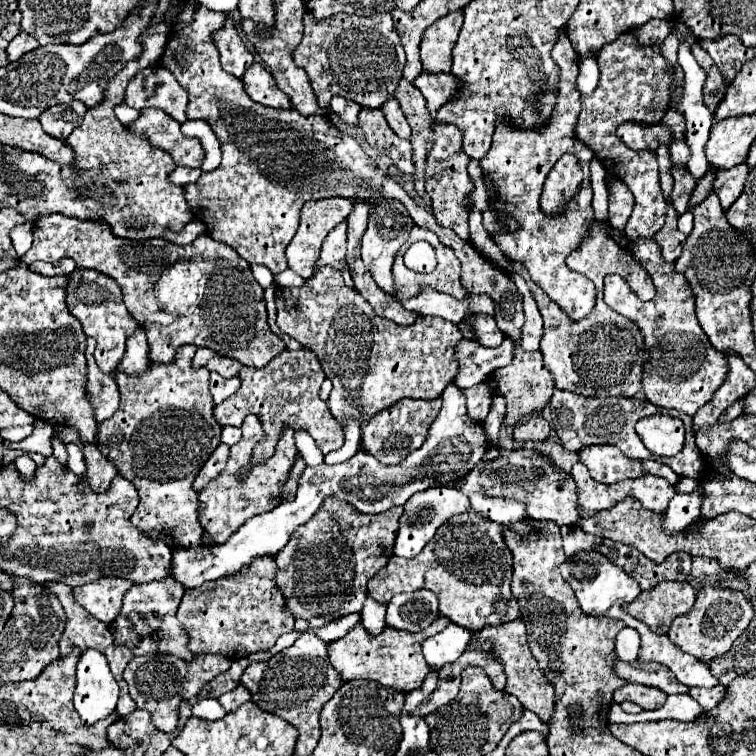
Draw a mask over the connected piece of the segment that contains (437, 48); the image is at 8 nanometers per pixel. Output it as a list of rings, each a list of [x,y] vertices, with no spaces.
[[[455,10],[453,14],[445,14],[433,22],[421,40],[421,62],[429,72],[451,74],[451,50],[457,42],[459,30],[463,26],[463,10]]]

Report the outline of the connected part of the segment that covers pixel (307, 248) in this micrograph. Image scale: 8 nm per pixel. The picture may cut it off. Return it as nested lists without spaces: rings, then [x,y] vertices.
[[[325,198],[325,200],[307,202],[303,206],[299,230],[297,230],[297,234],[293,236],[293,240],[287,246],[287,260],[289,260],[289,268],[293,272],[297,272],[303,278],[309,278],[313,274],[313,268],[315,268],[315,262],[319,258],[321,244],[323,244],[325,236],[349,216],[351,208],[353,208],[353,202],[349,198]]]

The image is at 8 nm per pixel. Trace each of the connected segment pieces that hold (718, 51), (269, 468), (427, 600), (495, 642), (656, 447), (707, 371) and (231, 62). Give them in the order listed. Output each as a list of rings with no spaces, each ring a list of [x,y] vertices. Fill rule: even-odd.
[[[737,36],[699,40],[699,46],[703,46],[709,52],[709,56],[715,60],[717,68],[725,78],[725,84],[733,82],[733,78],[737,76],[737,70],[741,70],[741,66],[755,56],[755,50],[743,46],[743,42]]]
[[[249,414],[243,420],[241,428],[243,428],[243,436],[231,448],[225,470],[197,494],[199,522],[205,528],[205,532],[209,534],[209,538],[213,538],[213,542],[219,542],[219,544],[223,544],[245,520],[249,520],[257,514],[269,512],[279,504],[277,502],[279,486],[281,486],[281,482],[287,480],[287,472],[297,454],[293,432],[281,430],[281,442],[277,442],[277,450],[275,450],[273,458],[269,458],[269,462],[261,462],[261,466],[249,466],[249,460],[253,458],[253,450],[255,450],[257,442],[261,442],[261,438],[263,438],[263,426],[255,414]]]
[[[431,590],[401,592],[387,604],[385,622],[399,630],[419,632],[439,618],[439,602]]]
[[[521,618],[501,624],[501,626],[485,626],[477,632],[473,632],[471,642],[491,642],[491,654],[493,658],[499,658],[497,662],[503,664],[505,676],[507,676],[507,684],[505,684],[505,692],[513,694],[525,710],[535,712],[545,724],[549,722],[551,714],[553,714],[553,702],[555,702],[555,692],[549,686],[547,678],[543,676],[543,672],[539,670],[535,658],[529,652],[527,646],[527,632],[525,632],[525,624]]]
[[[667,414],[647,416],[635,426],[643,444],[657,456],[675,456],[683,448],[683,422]]]
[[[637,238],[635,242],[627,240],[625,250],[629,250],[633,254],[633,258],[637,262],[641,262],[641,266],[647,268],[647,272],[651,274],[653,284],[657,288],[657,296],[651,302],[641,302],[629,290],[625,280],[618,277],[617,274],[613,274],[607,275],[604,279],[604,302],[609,308],[613,308],[615,312],[627,316],[643,332],[645,348],[651,352],[651,356],[645,356],[645,366],[643,366],[643,374],[641,374],[641,388],[643,388],[645,398],[651,404],[659,406],[659,408],[679,410],[679,412],[685,412],[685,414],[693,416],[705,402],[711,400],[713,392],[725,380],[725,376],[727,376],[727,360],[725,360],[723,352],[713,350],[711,342],[705,338],[705,332],[701,330],[701,326],[699,326],[699,322],[695,318],[695,298],[693,298],[693,292],[689,288],[689,282],[685,280],[683,274],[675,272],[673,264],[663,262],[659,246],[653,240],[649,240],[649,238]]]
[[[227,18],[225,26],[213,34],[213,42],[221,54],[221,66],[225,68],[225,72],[241,78],[253,64],[253,54],[239,38],[233,18]]]

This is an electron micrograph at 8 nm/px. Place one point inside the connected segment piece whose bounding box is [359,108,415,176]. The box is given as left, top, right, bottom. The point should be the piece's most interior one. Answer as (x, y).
(372, 122)

